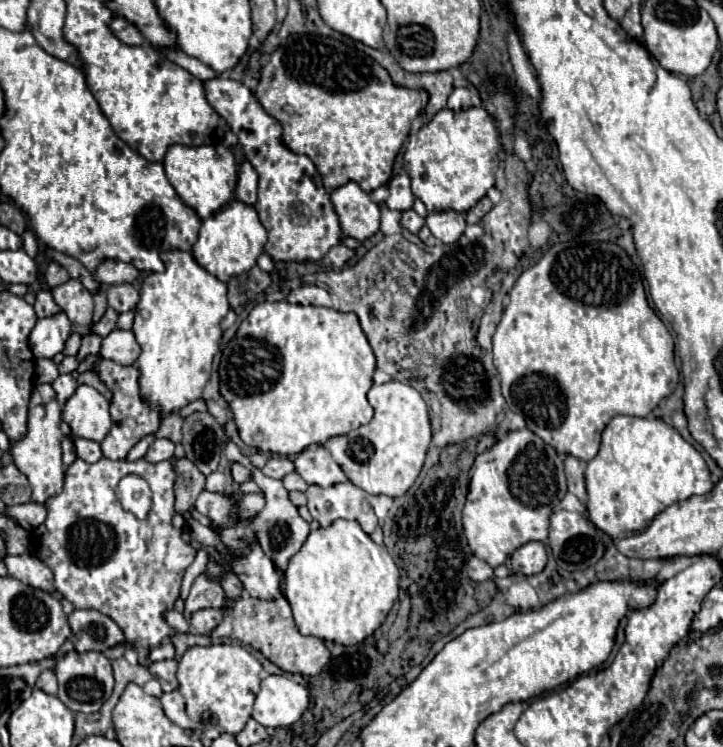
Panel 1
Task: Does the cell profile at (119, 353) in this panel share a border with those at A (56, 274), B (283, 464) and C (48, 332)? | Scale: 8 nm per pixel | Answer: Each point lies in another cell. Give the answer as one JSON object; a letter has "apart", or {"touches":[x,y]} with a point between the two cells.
{"A":"apart","B":"apart","C":"apart"}

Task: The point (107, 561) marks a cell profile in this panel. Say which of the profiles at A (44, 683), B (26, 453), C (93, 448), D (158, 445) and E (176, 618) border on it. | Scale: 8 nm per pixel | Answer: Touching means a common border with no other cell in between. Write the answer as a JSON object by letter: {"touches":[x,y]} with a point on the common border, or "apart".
{"A":"apart","B":{"touches":[60,489]},"C":{"touches":[89,462]},"D":{"touches":[155,462]},"E":{"touches":[166,621]}}

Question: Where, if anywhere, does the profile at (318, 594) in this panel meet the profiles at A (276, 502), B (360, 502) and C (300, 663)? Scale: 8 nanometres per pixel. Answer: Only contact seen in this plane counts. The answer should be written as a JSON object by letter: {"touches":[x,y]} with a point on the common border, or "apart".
{"A":{"touches":[296,551]},"B":{"touches":[347,519]},"C":{"touches":[296,625]}}

